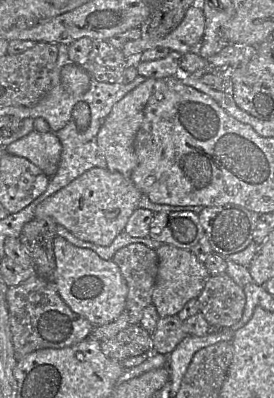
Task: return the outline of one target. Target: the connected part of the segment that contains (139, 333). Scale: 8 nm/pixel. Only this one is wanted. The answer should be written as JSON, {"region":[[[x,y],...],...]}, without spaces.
{"region":[[[138,324],[131,325],[114,337],[102,341],[100,348],[108,358],[123,362],[129,357],[153,350],[153,341],[151,334]]]}

